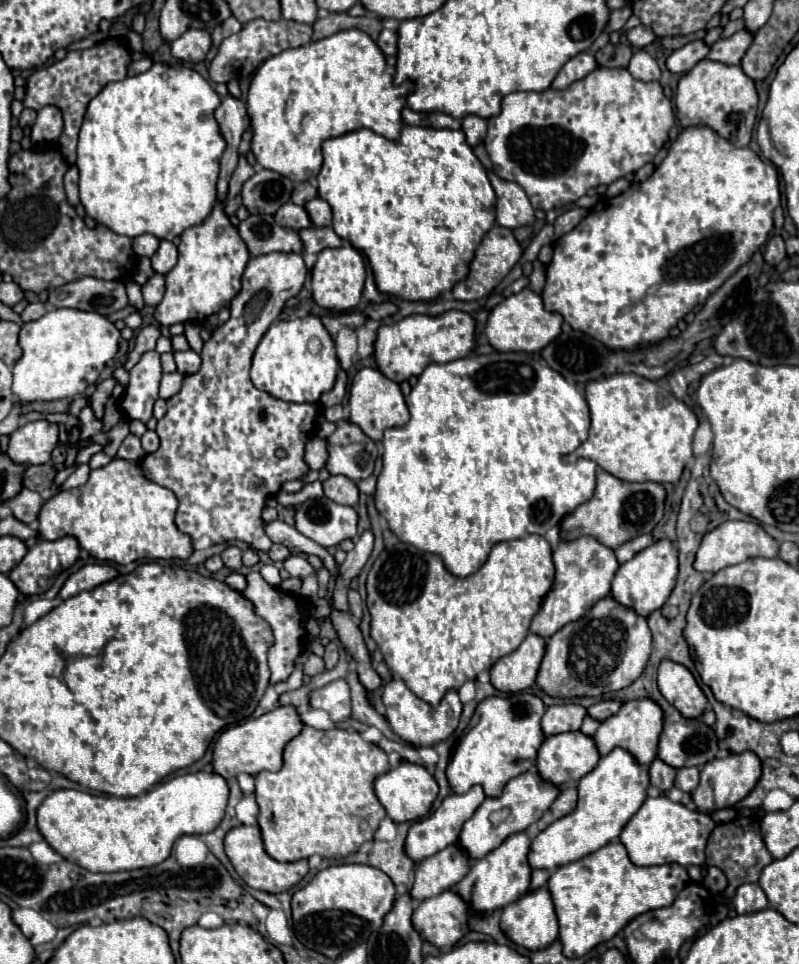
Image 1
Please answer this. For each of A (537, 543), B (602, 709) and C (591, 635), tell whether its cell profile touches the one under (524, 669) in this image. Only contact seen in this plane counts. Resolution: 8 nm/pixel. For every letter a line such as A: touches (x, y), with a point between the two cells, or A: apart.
A: touches (509, 653)
B: apart
C: touches (540, 661)

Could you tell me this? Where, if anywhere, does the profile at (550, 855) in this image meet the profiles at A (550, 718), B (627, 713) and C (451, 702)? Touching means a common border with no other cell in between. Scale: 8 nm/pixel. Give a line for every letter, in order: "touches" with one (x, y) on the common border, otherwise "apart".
A: apart
B: touches (628, 753)
C: apart

